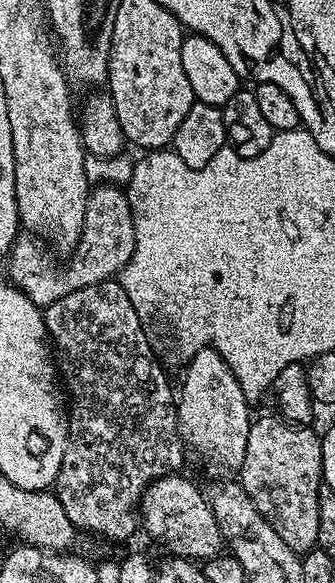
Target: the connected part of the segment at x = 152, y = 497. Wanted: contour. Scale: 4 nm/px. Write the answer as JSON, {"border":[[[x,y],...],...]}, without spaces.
{"border":[[[184,473],[168,474],[159,480],[155,480],[145,490],[139,507],[139,526],[146,530],[157,542],[166,546],[170,555],[190,560],[208,560],[218,557],[226,545],[225,537],[221,535],[219,524],[215,520],[215,512],[209,505],[209,499],[189,478],[184,478]]]}

